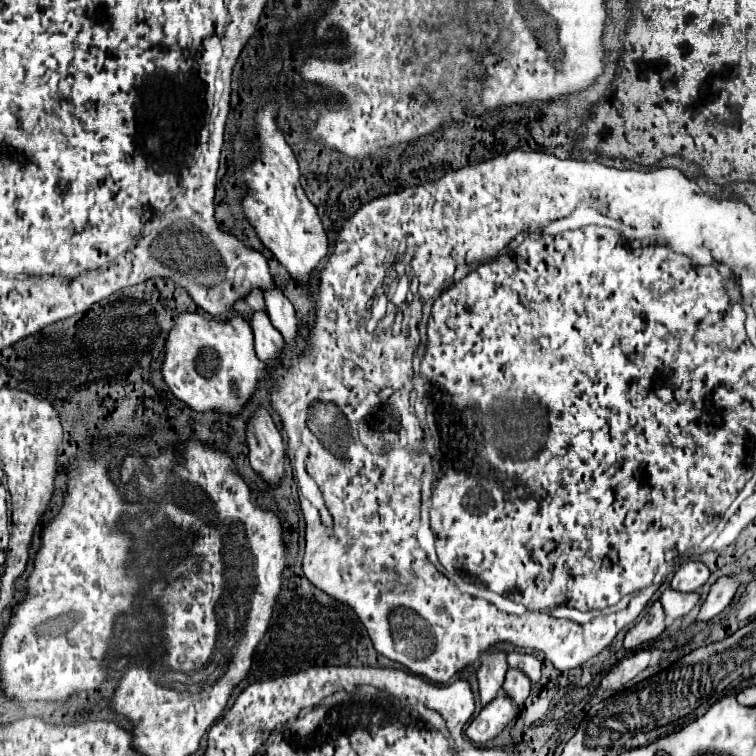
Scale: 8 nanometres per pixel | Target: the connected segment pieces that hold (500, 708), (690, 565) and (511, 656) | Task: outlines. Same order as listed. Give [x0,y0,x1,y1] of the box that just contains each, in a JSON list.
[[466,692,518,744],[672,560,710,592],[508,650,540,684]]

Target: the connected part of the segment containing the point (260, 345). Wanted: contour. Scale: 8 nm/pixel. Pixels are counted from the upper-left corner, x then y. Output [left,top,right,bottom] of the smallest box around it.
[250,310,284,366]

